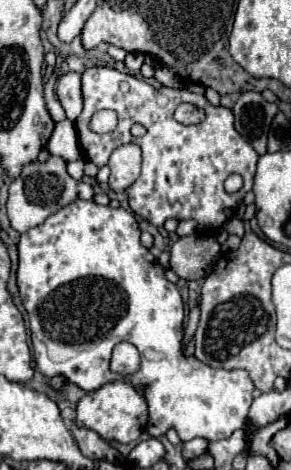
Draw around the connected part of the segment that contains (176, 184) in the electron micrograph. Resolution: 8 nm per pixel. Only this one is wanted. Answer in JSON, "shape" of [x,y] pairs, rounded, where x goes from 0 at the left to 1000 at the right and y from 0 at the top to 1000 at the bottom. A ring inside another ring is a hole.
{"shape":[[[313,143],[285,151],[278,172],[292,223],[285,240],[258,257],[258,270],[285,334],[333,355],[354,355],[402,313],[430,304],[471,304],[491,321],[491,355],[485,377],[433,404],[450,449],[505,466],[533,483],[560,483],[574,466],[663,466],[677,474],[684,500],[746,500],[759,483],[808,457],[814,432],[869,398],[869,368],[890,338],[883,321],[808,279],[794,232],[766,223],[732,228],[704,211],[704,202],[656,198],[643,189],[533,189],[491,168],[409,155],[375,143]],[[622,219],[663,219],[691,228],[711,245],[704,257],[663,270],[608,262],[595,253],[595,236]],[[354,228],[381,228],[388,236],[402,236],[409,270],[381,283],[333,287],[306,274],[306,257]],[[457,262],[485,262],[505,283],[491,291],[457,291]],[[794,368],[821,368],[835,377],[835,402],[808,415],[780,415],[766,406],[766,385]]]}

